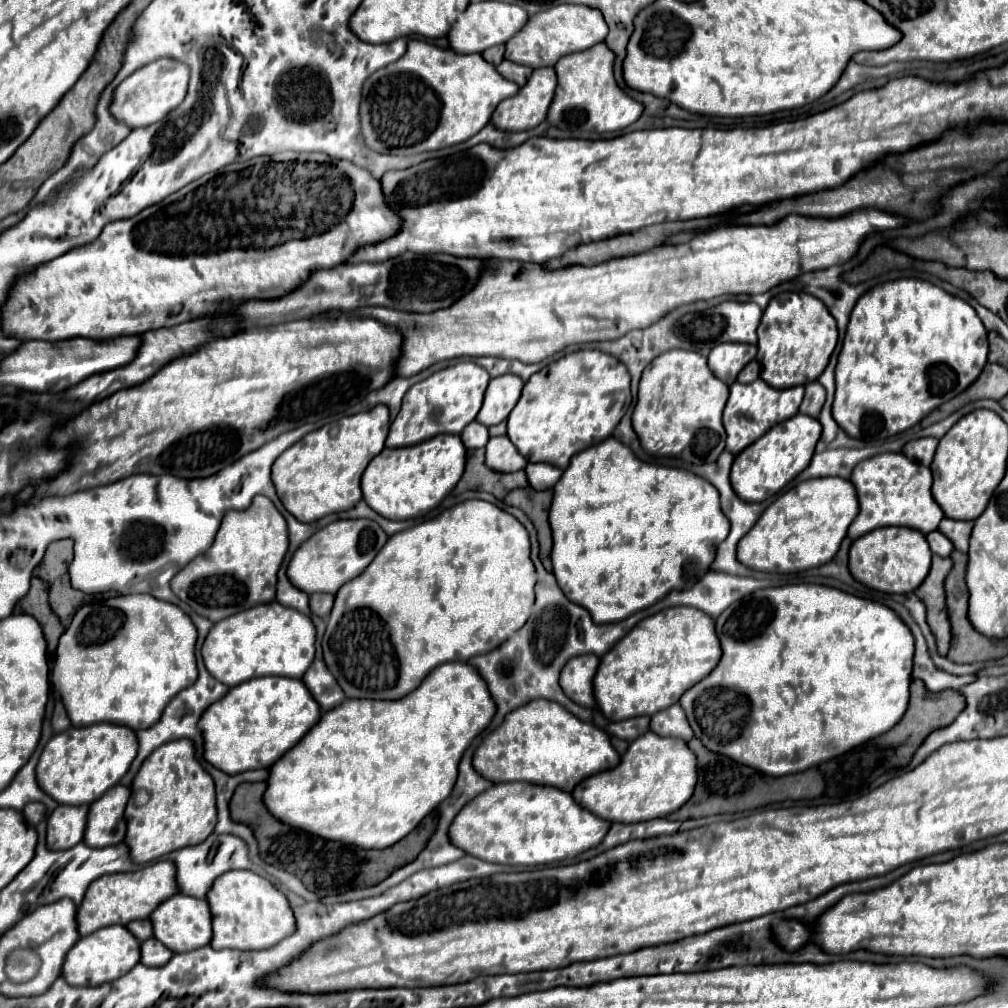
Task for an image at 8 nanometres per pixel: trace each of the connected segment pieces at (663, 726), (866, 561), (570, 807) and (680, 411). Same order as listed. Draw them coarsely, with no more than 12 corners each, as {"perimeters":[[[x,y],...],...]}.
{"perimeters":[[[681,705],[651,717],[649,729],[661,737],[693,739]],[[881,527],[853,541],[849,571],[911,593],[933,555],[921,531]],[[495,783],[449,841],[481,861],[543,865],[611,823],[549,785]],[[655,357],[633,431],[653,457],[725,449],[729,387],[707,357]]]}

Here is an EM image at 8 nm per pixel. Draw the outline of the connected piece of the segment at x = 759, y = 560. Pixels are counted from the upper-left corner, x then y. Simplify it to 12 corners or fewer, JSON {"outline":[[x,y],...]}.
{"outline":[[803,481],[739,541],[737,559],[799,573],[835,557],[851,481]]}

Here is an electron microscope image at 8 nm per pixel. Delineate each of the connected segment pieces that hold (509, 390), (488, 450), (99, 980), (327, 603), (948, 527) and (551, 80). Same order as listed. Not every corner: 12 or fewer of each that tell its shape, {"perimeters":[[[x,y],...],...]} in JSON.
{"perimeters":[[[507,373],[491,379],[477,421],[505,421],[523,381]],[[491,437],[485,465],[491,471],[525,469],[527,459],[509,437]],[[123,925],[81,937],[63,979],[103,985],[139,963],[139,941]],[[313,593],[309,607],[315,615],[327,617],[333,595]],[[945,517],[939,531],[953,547],[967,553],[973,521]],[[553,67],[535,69],[491,123],[505,131],[537,127],[553,101]]]}

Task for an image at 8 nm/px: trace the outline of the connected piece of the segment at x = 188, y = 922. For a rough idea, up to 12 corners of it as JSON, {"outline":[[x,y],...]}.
{"outline":[[183,893],[151,913],[153,935],[173,953],[211,941],[205,899]]}

